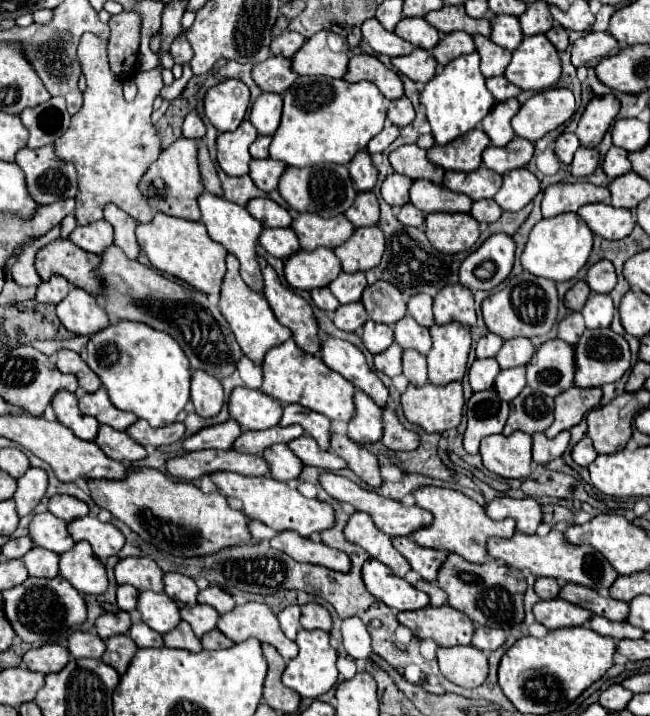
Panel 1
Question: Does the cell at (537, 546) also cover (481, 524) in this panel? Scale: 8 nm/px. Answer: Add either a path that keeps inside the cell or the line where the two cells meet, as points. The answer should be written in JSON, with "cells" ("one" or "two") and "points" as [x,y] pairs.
{"cells":"two","points":[[489,559],[487,542],[489,542],[491,538],[511,539],[517,530]]}

